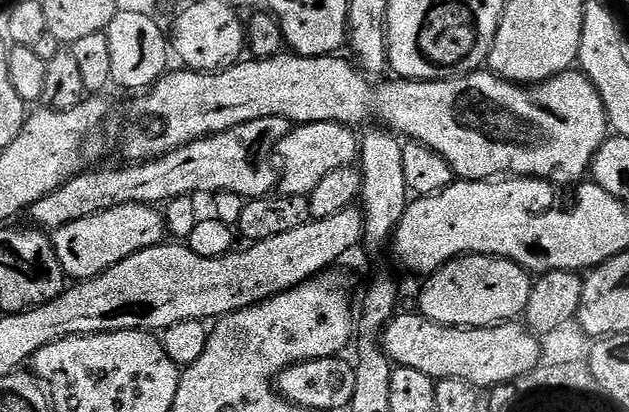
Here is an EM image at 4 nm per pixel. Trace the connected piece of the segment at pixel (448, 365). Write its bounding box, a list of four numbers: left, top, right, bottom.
[382,312,541,388]

